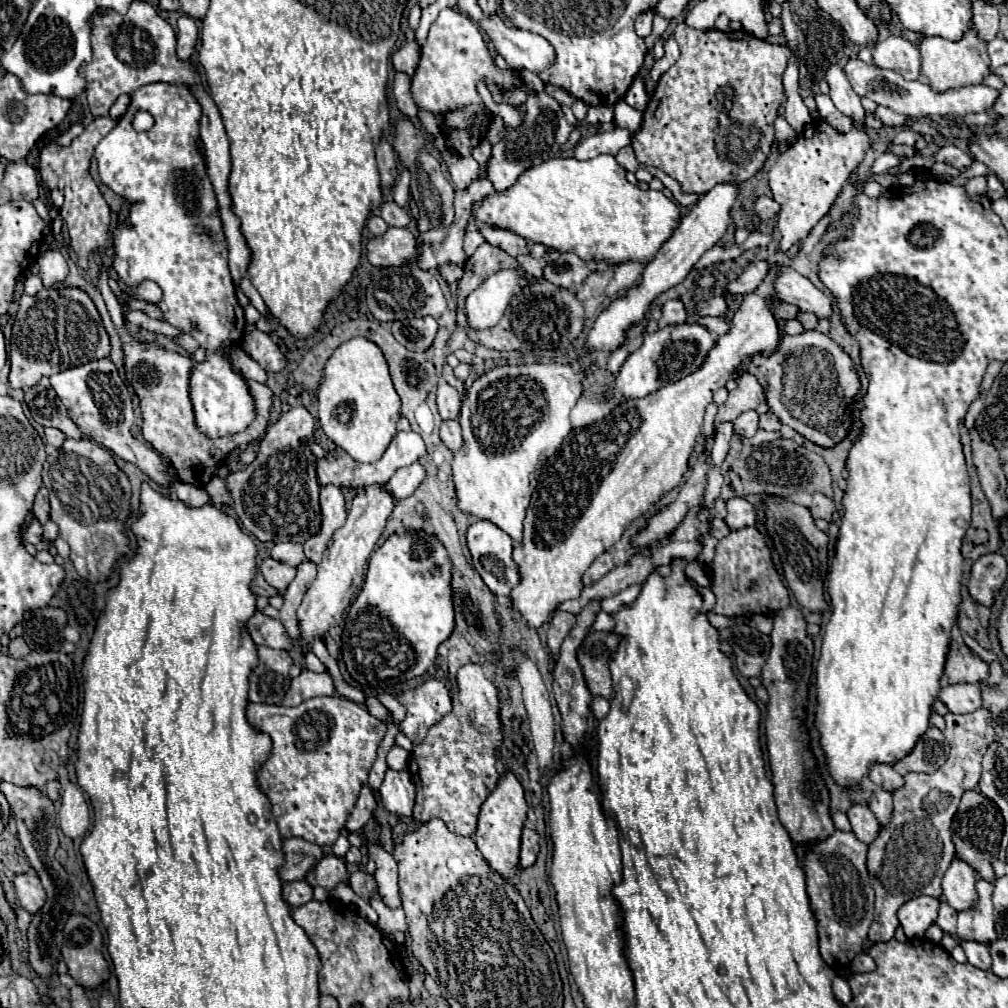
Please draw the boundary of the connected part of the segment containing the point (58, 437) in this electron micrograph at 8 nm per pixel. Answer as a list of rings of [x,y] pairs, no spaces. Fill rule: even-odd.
[[[52,427],[44,429],[44,435],[46,435],[46,443],[52,445],[52,447],[56,447],[56,449],[60,449],[60,447],[62,447],[62,441],[66,439],[66,435],[64,435],[62,431],[52,429]]]

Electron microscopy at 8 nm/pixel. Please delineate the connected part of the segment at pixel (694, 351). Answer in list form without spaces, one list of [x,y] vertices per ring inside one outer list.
[[[682,323],[682,325],[666,325],[654,333],[644,335],[644,343],[636,349],[620,369],[616,377],[616,395],[624,395],[630,399],[644,397],[666,385],[668,381],[678,381],[702,367],[710,347],[714,347],[716,337],[700,323]]]

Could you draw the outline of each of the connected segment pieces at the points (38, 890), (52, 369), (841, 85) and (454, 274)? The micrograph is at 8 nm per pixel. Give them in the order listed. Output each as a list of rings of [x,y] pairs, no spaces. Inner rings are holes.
[[[36,873],[18,875],[14,879],[14,887],[16,887],[16,895],[18,895],[22,907],[28,913],[36,913],[46,903],[46,891],[42,889],[42,883]]]
[[[44,287],[34,297],[22,295],[20,309],[12,327],[10,339],[10,387],[34,387],[42,377],[52,377],[62,369],[62,357],[66,357],[66,369],[102,359],[110,353],[110,337],[104,329],[102,317],[94,305],[94,301],[78,287],[70,287],[68,291],[60,291],[58,287]]]
[[[828,63],[824,67],[824,79],[830,85],[830,99],[834,101],[836,109],[854,121],[862,121],[864,109],[860,105],[860,97],[854,95],[854,89],[846,79],[844,69],[838,63]]]
[[[444,263],[442,267],[440,267],[440,275],[448,281],[448,285],[454,285],[460,277],[462,277],[462,267],[458,267],[458,265],[452,265],[452,263]]]

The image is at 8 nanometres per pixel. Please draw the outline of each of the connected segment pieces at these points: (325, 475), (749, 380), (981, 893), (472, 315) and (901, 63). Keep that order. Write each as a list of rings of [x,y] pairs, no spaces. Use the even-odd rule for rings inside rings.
[[[398,431],[392,439],[392,443],[388,445],[386,453],[376,461],[376,463],[358,463],[354,459],[350,459],[350,455],[346,455],[346,451],[342,449],[330,449],[326,451],[326,457],[324,459],[318,459],[314,461],[314,467],[316,467],[316,473],[318,473],[318,483],[324,487],[326,483],[334,483],[336,487],[346,487],[346,489],[362,489],[362,487],[370,487],[374,483],[378,485],[384,485],[400,467],[406,467],[406,465],[412,465],[414,461],[418,461],[426,451],[426,445],[422,441],[422,437],[414,431]]]
[[[744,371],[738,379],[738,385],[728,393],[728,401],[718,407],[714,427],[718,427],[724,421],[734,421],[744,411],[756,409],[762,399],[764,399],[762,385],[754,375]]]
[[[984,879],[976,881],[978,901],[974,907],[958,913],[958,937],[960,939],[976,939],[980,943],[992,943],[996,939],[994,915],[992,915],[992,895],[994,883],[986,883]]]
[[[506,269],[488,277],[476,291],[466,297],[468,325],[474,329],[494,327],[510,299],[520,291],[520,273]]]
[[[886,37],[874,43],[872,59],[876,67],[896,71],[904,79],[920,77],[920,51],[904,37]]]

